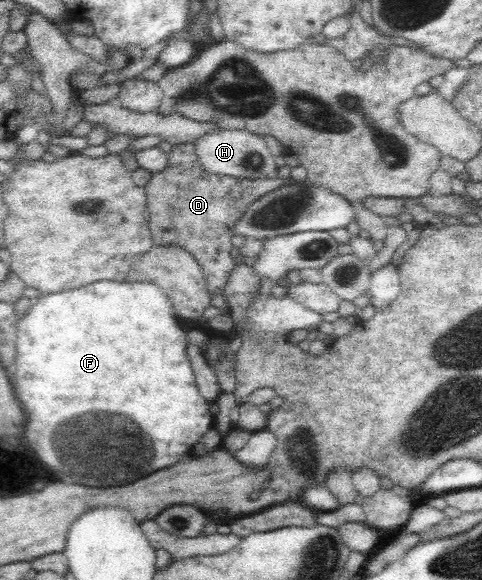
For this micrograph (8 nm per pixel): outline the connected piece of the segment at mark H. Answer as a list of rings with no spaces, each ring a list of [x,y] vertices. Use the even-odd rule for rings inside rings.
[[[219,129],[202,134],[194,145],[198,161],[207,172],[249,180],[276,176],[278,167],[275,166],[273,154],[260,135],[246,130]]]

